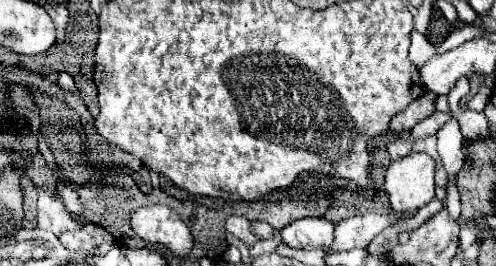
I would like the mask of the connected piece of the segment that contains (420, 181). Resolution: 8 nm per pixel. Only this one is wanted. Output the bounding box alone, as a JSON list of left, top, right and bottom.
[386,152,436,210]

